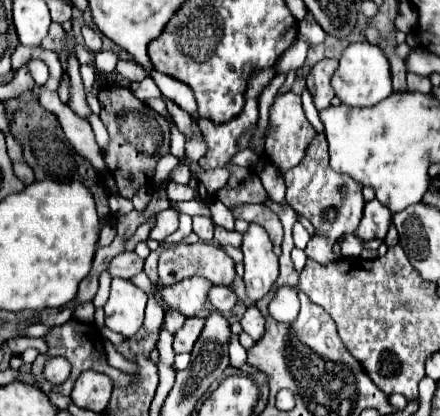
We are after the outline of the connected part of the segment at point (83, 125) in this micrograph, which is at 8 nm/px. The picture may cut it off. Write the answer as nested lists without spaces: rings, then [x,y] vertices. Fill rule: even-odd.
[[[41,92],[39,104],[59,118],[67,140],[77,153],[85,156],[95,166],[95,170],[103,172],[105,162],[103,156],[99,156],[99,146],[95,144],[91,124],[87,120],[81,120],[69,106],[65,106],[55,92]]]

